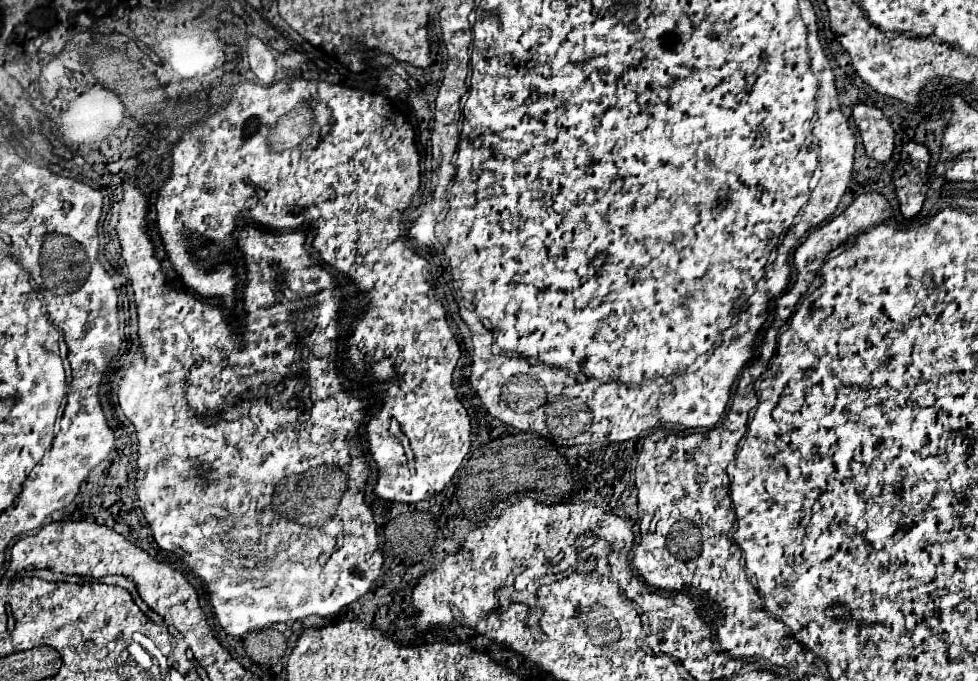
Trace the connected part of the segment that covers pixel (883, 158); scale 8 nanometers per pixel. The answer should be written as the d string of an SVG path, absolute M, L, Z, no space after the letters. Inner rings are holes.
M863 103L853 107L853 117L857 125L865 121L865 127L859 133L867 155L879 163L887 163L895 149L895 131L891 127L891 121L883 115L881 109Z

